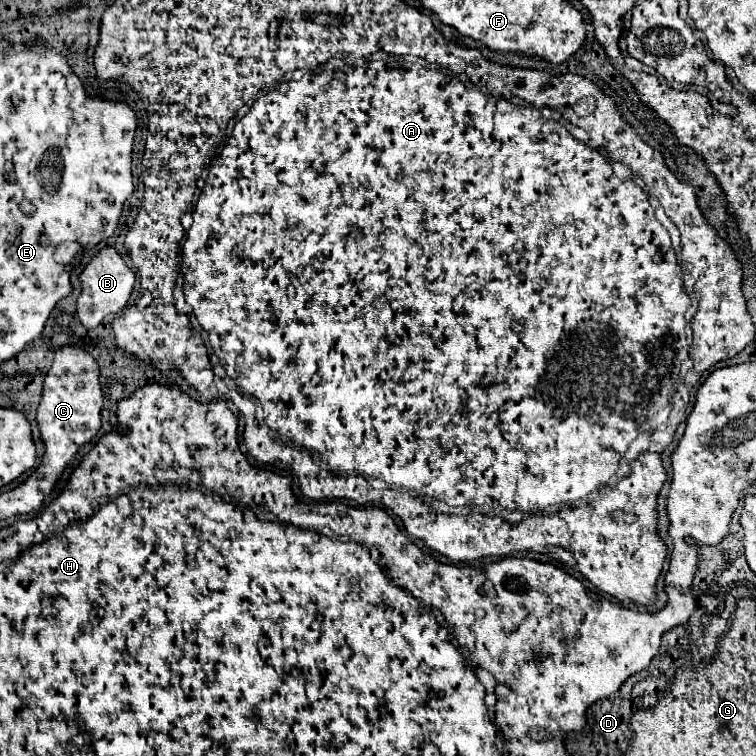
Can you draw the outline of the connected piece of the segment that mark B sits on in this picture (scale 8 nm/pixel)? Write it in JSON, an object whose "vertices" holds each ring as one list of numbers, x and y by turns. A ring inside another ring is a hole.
{"vertices":[[103,248,81,272,79,276,83,292,77,298,77,316,83,326,99,326,99,322,115,312,121,312,129,300,131,288,135,284,133,270,123,262,115,248]]}

